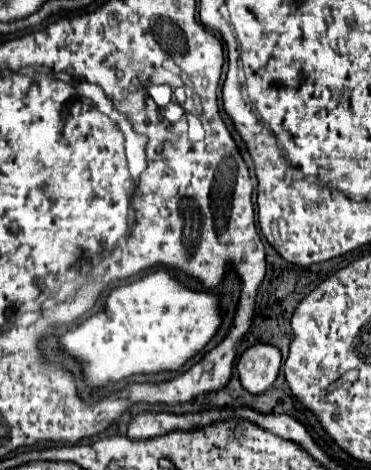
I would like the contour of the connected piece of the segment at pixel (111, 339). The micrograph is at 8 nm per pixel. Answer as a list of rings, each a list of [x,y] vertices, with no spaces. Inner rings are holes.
[[[166,270],[148,272],[144,278],[122,284],[110,292],[104,308],[84,320],[80,326],[70,328],[60,336],[60,348],[76,356],[84,364],[84,378],[90,388],[106,386],[134,374],[154,374],[162,370],[180,370],[186,360],[200,352],[220,326],[218,296],[212,292],[192,292],[174,280]]]

